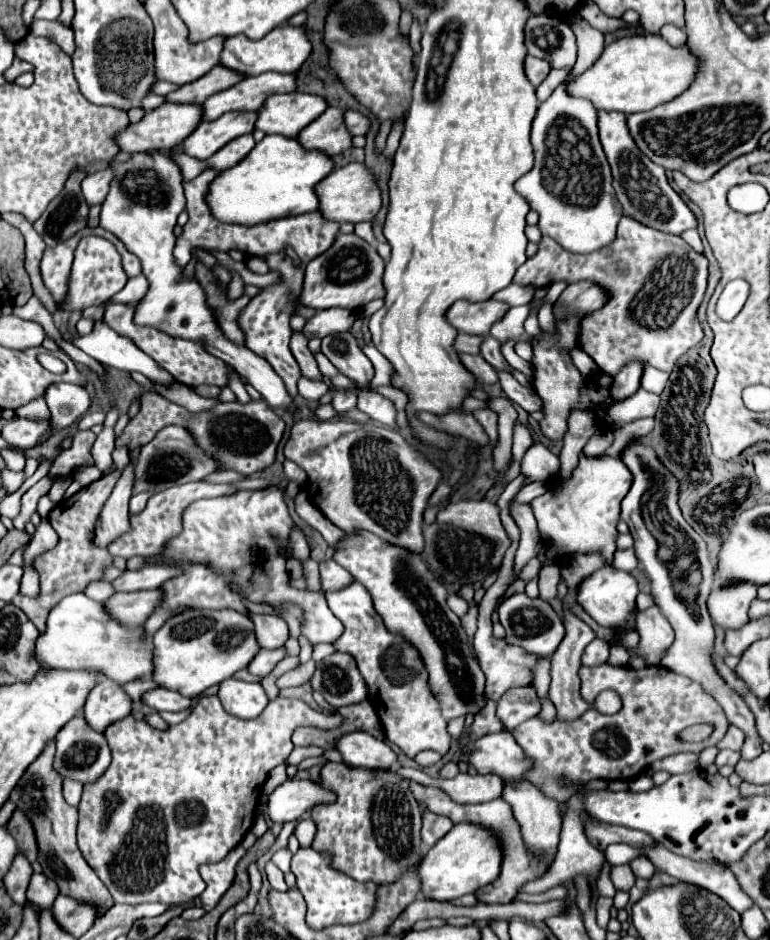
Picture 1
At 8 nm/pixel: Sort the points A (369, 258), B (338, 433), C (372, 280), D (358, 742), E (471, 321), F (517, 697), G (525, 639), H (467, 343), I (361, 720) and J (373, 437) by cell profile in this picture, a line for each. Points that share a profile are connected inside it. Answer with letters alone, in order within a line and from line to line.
A C
B J
D
E
F
G
H
I

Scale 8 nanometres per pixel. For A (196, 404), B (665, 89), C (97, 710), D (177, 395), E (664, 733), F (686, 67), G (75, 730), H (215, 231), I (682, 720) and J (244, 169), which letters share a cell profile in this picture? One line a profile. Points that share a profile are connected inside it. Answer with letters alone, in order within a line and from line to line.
A D
B F
C
E I
G
H
J

